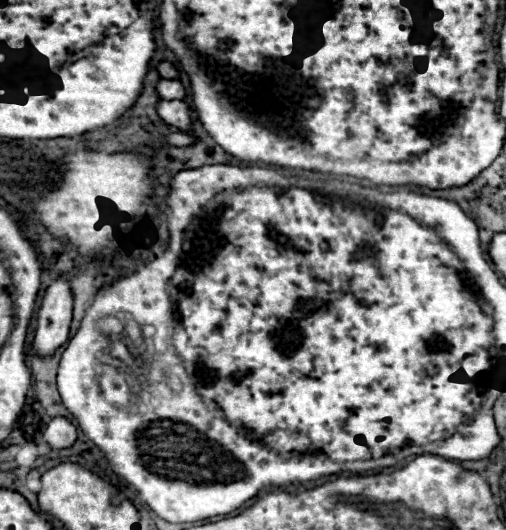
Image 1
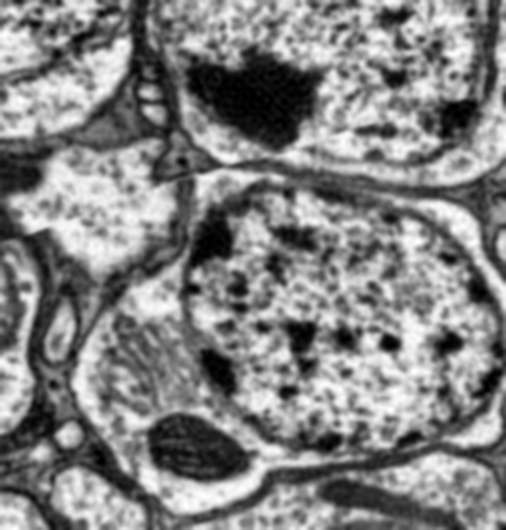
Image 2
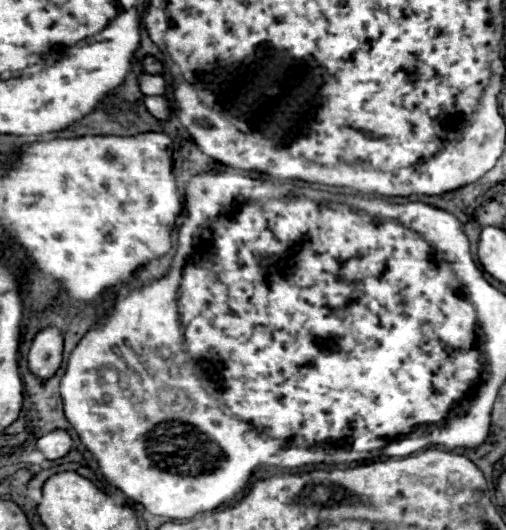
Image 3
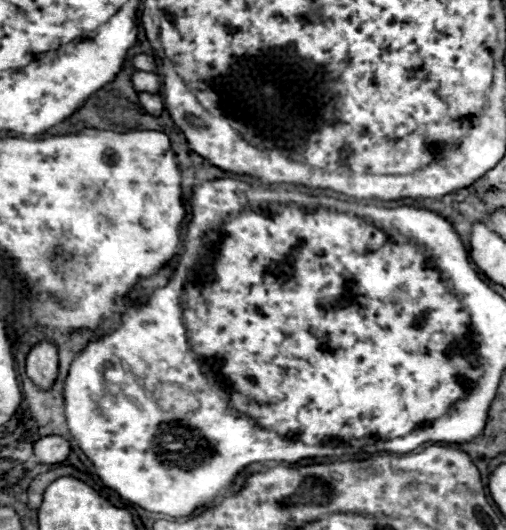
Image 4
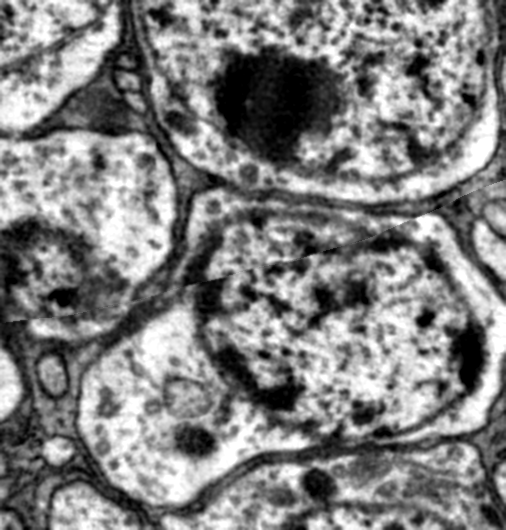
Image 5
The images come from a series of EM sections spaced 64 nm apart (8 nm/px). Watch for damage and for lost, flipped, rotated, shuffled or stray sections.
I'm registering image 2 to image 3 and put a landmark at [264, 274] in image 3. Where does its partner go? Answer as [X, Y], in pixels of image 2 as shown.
[275, 270]

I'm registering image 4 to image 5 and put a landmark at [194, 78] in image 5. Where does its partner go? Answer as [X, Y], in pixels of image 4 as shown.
[203, 76]

